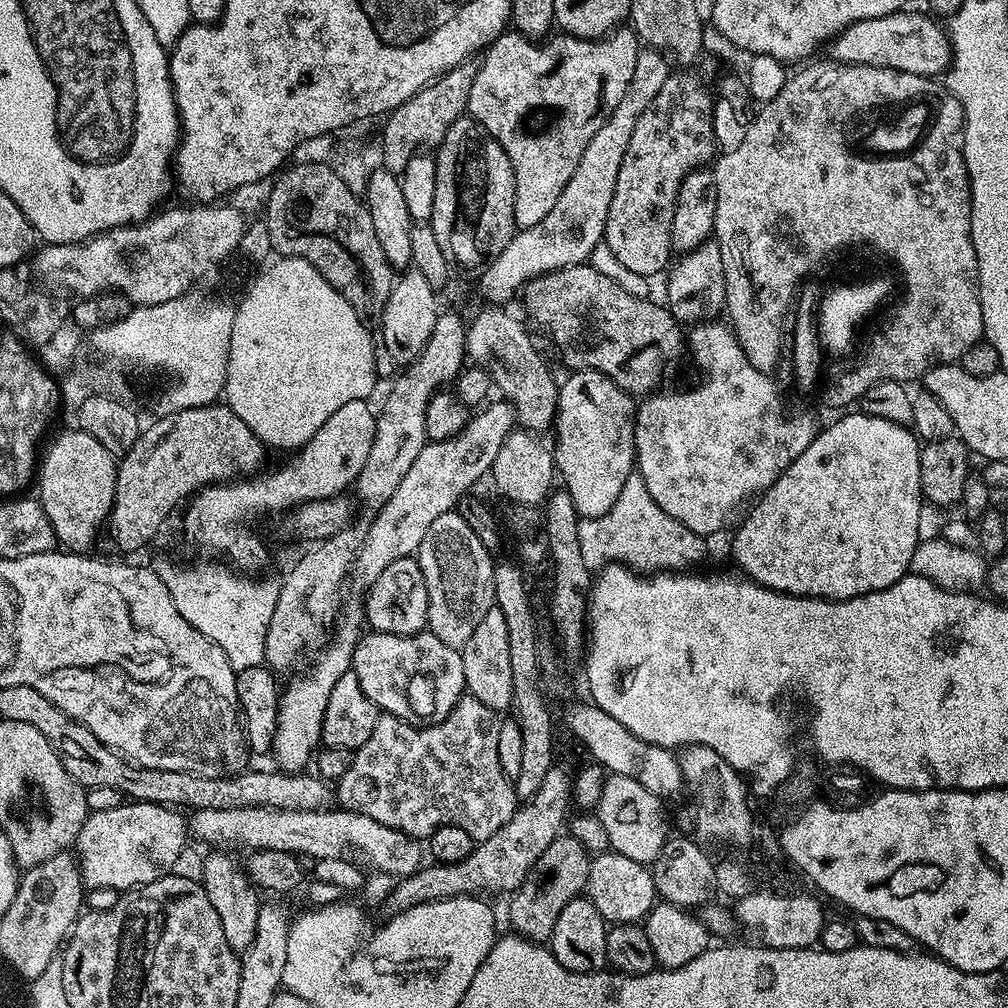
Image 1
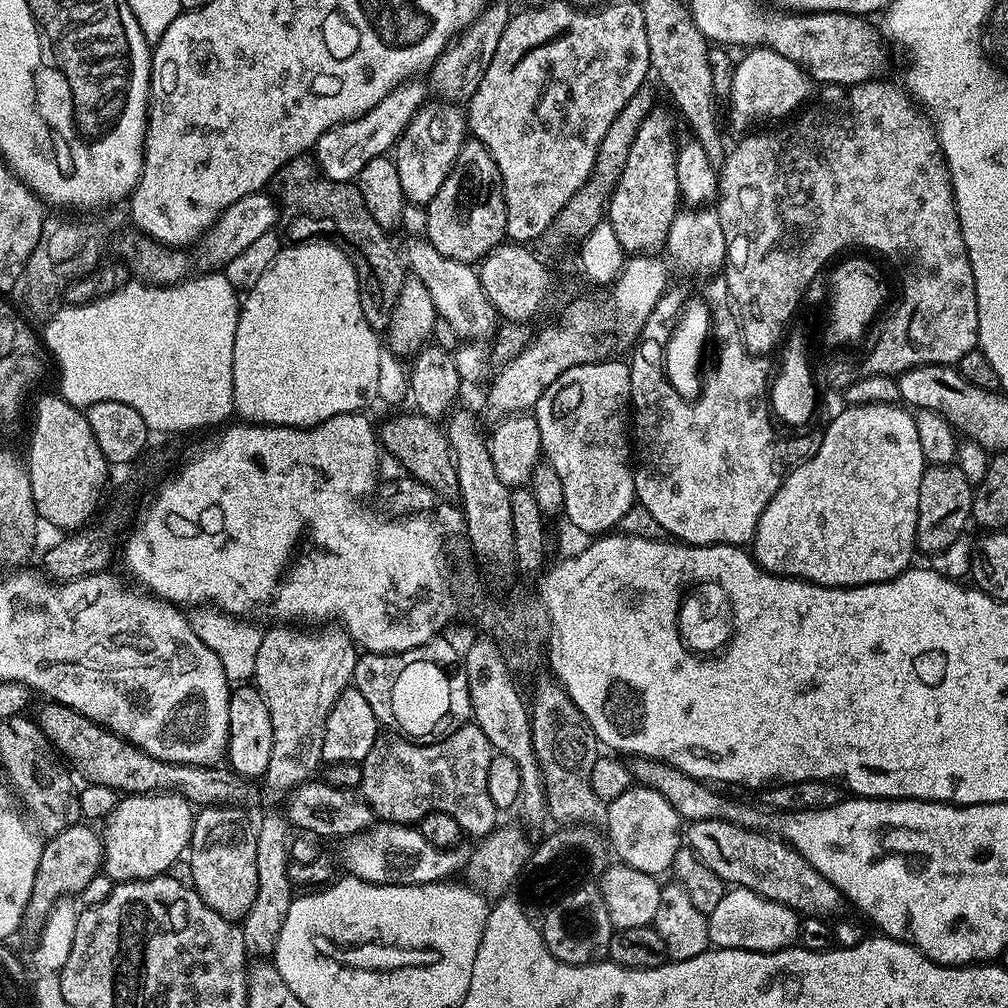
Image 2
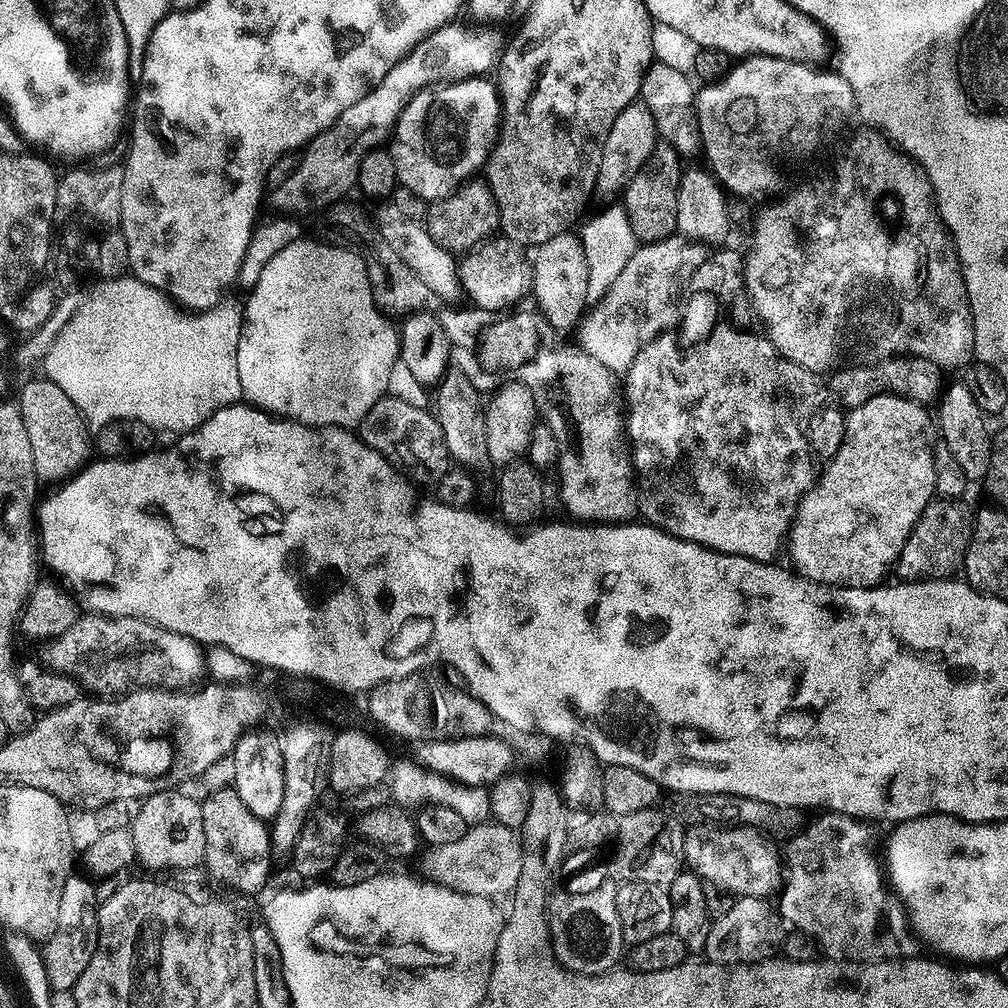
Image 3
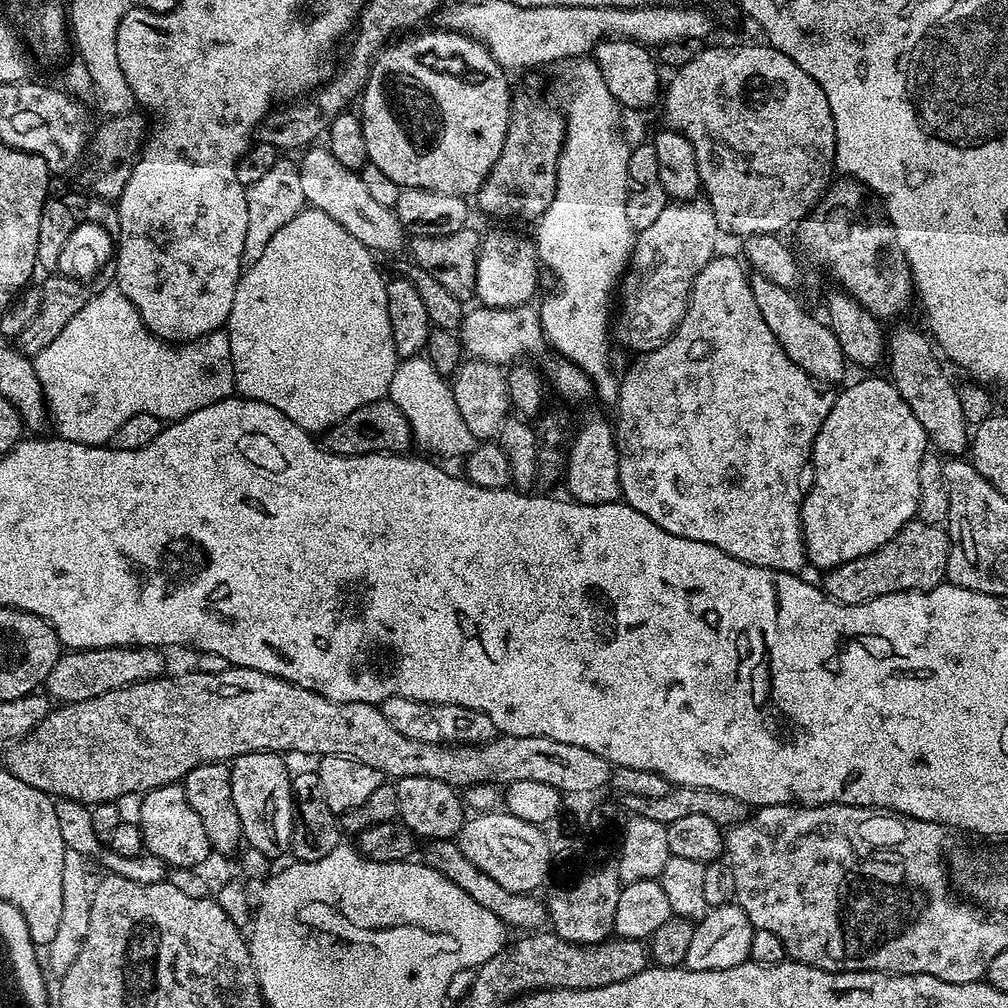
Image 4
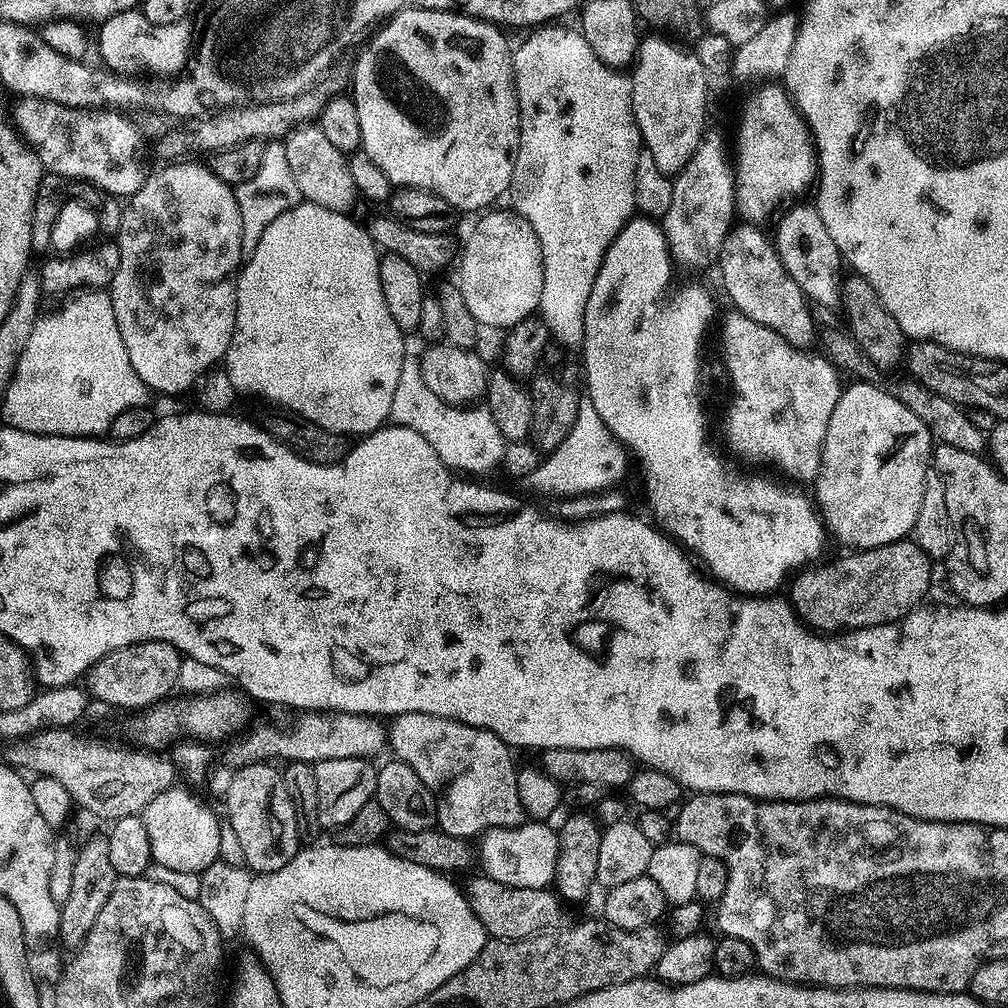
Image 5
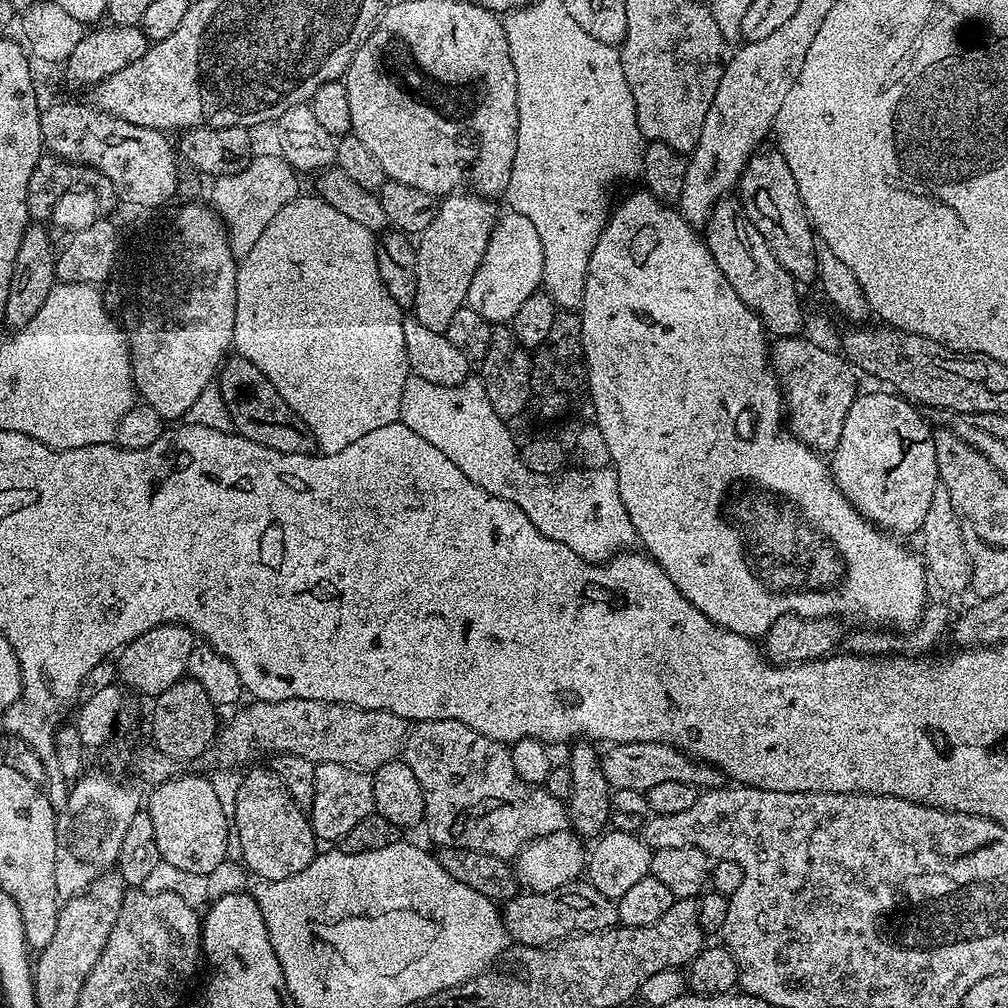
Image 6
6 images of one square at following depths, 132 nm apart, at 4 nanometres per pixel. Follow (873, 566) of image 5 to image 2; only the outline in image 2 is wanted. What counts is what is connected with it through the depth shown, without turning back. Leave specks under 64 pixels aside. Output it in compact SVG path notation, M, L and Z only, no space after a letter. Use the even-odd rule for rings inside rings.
M951 465L925 467L922 486L918 486L918 522L916 523L916 548L924 552L944 552L964 532L972 520L972 493L974 485L962 474L962 470Z

